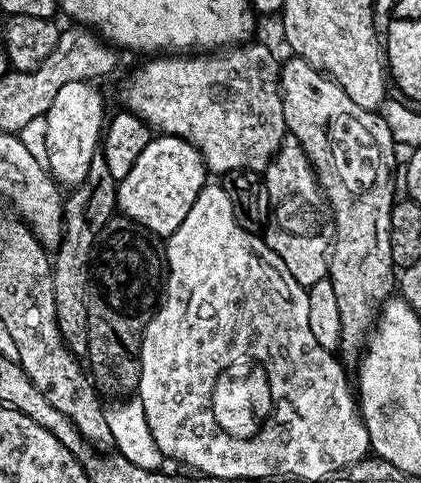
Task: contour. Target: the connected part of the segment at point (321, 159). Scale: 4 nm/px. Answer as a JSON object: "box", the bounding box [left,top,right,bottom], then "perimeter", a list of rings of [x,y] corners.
{"box":[281,55,399,362],"perimeter":[[[296,55],[290,58],[289,62],[281,65],[283,119],[286,130],[297,138],[309,156],[309,161],[317,171],[321,192],[329,198],[329,206],[333,209],[335,236],[329,258],[328,279],[335,287],[335,295],[339,295],[339,319],[343,319],[339,353],[346,362],[356,362],[368,342],[369,334],[373,332],[375,318],[383,302],[395,293],[395,266],[391,259],[391,211],[395,204],[393,171],[399,165],[398,150],[380,112],[359,107],[359,103],[353,102],[343,87],[336,85],[320,69],[311,67],[311,63]]]}

